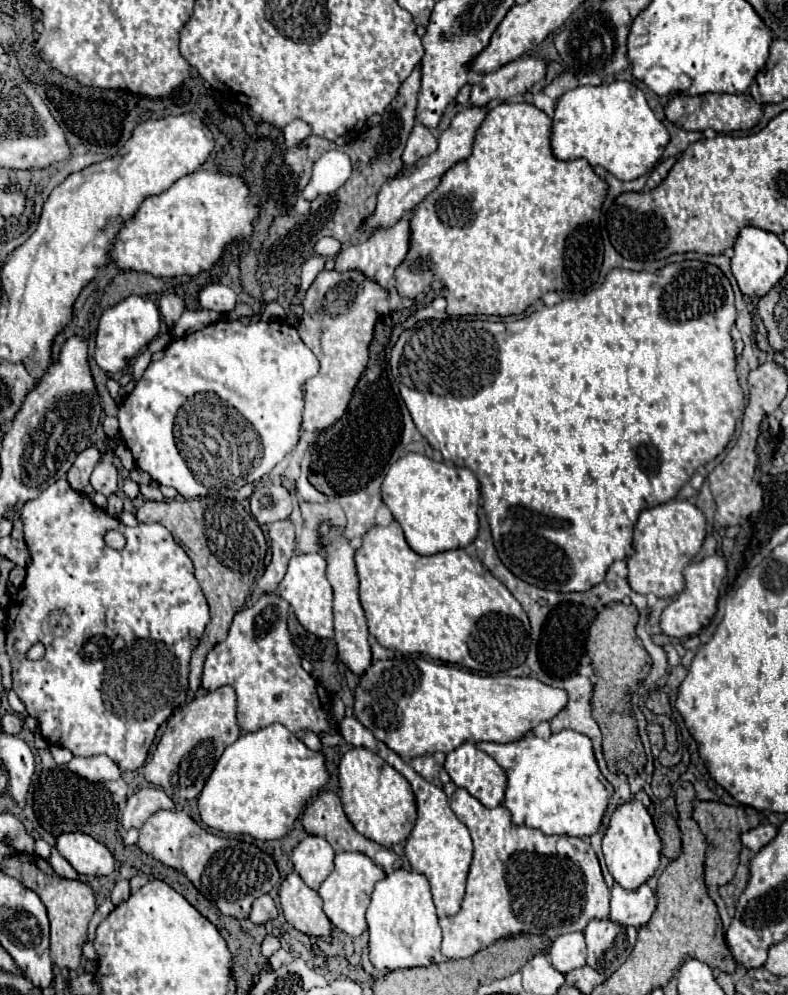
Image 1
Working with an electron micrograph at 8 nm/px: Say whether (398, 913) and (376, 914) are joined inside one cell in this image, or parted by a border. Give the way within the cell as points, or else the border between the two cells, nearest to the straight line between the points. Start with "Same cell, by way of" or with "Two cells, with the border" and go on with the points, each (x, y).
Same cell, by way of (389, 919)

